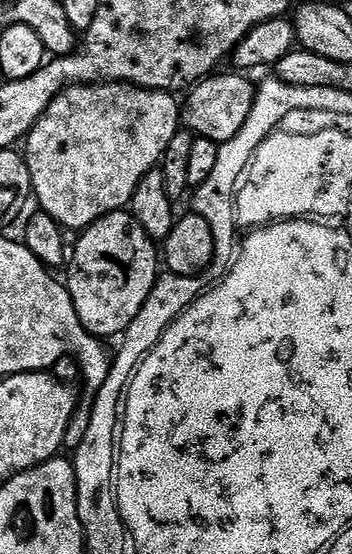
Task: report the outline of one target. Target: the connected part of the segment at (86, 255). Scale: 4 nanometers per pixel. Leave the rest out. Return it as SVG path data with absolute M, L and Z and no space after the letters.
M128 211L108 212L100 216L94 224L89 225L80 233L77 245L72 245L71 259L68 261L69 280L67 287L70 292L71 302L74 303L75 313L79 322L92 336L108 338L107 336L120 337L135 322L135 314L143 310L143 302L151 294L153 288L158 287L157 264L159 268L158 245L139 226L139 222Z

